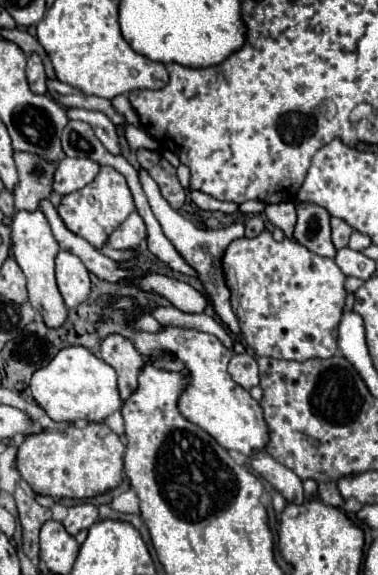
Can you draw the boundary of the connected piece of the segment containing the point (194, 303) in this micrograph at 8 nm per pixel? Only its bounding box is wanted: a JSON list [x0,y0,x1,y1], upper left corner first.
[137,273,207,313]

